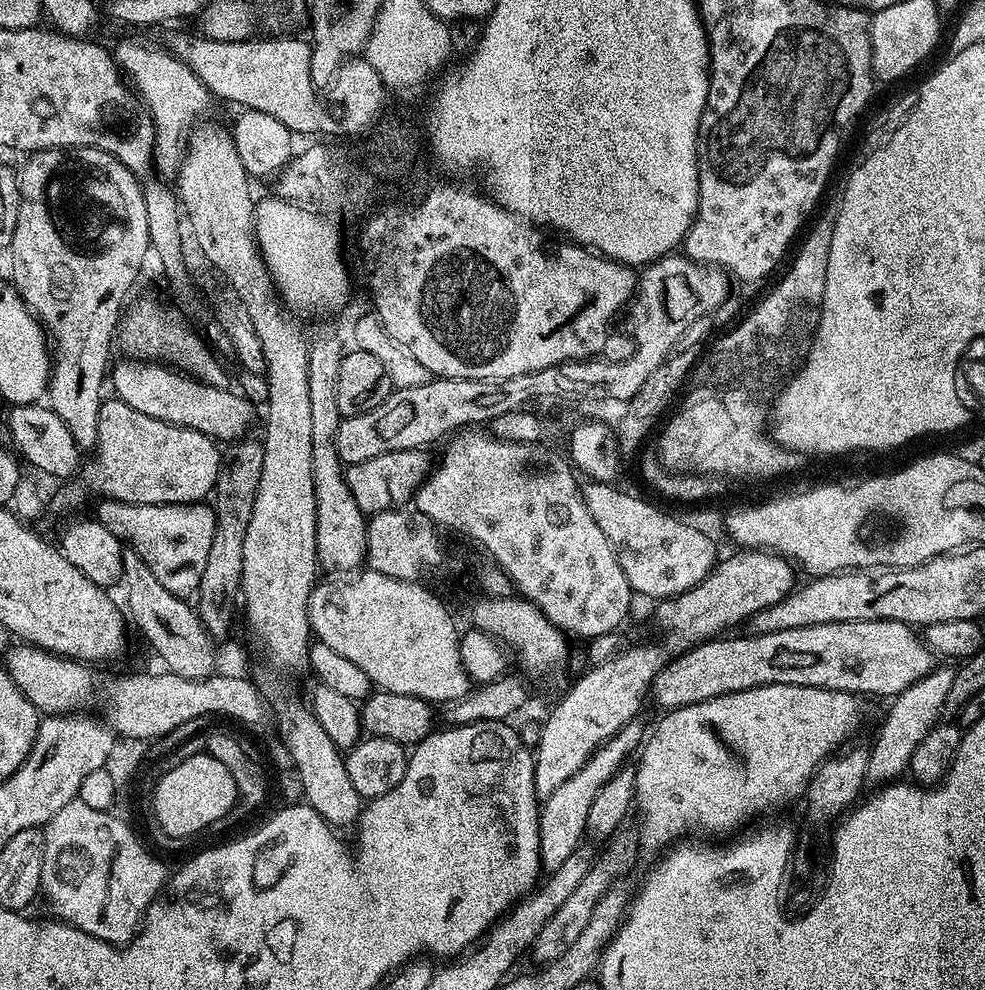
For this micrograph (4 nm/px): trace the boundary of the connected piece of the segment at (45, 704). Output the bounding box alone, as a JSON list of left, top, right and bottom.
[6,642,92,716]

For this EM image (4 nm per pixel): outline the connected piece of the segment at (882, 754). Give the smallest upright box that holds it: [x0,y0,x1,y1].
[867,667,955,786]

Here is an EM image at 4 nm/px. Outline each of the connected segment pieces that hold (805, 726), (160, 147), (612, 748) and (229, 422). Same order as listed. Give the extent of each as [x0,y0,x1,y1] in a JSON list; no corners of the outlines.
[[634,684,860,845],[114,40,214,177],[539,719,646,874],[110,357,256,444]]

